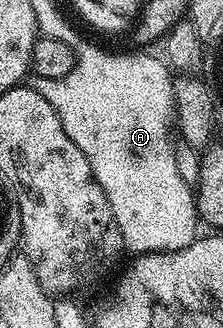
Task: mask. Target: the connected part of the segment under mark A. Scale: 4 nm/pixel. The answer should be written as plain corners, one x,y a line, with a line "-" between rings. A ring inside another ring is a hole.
98,45
92,49
76,49
76,60
72,71
68,71
68,75
64,75
60,79
34,77
32,87
37,93
44,95
44,99
48,99
48,103
52,103
52,107
56,111
68,139
72,139
72,143
76,143
76,147
80,147
80,151
84,151
84,159
88,159
88,167
92,167
92,175
96,179
96,183
100,183
100,187
112,207
112,215
116,215
116,223
120,227
123,246
129,252
131,249
131,254
134,255
139,253
171,253
177,249
188,247
199,236
198,225
200,226
200,218
196,204
196,193
192,186
186,183
183,176
179,174
174,153
176,145
174,141
170,142
170,127
172,131
172,126
176,121
174,81
172,80
171,70
161,56
153,57
152,54
148,53
150,51
134,52
138,53
109,53
104,47

